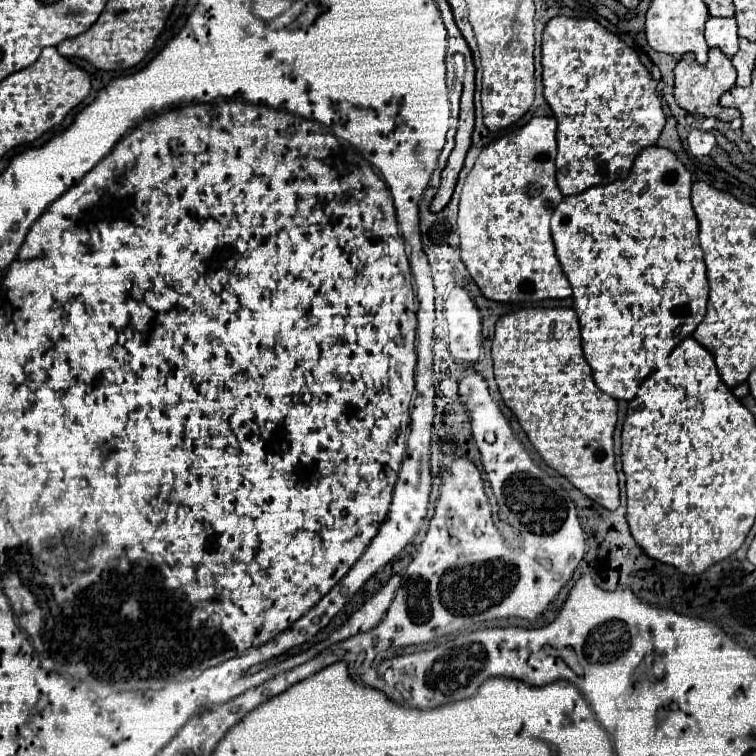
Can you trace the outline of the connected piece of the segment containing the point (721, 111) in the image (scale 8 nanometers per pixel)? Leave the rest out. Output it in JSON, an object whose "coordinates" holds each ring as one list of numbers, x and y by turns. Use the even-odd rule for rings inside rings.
{"coordinates":[[710,48,708,52,708,62,704,66,700,66,696,60,694,60,694,54,684,54,682,60,676,64,674,68,674,78,676,78,676,84,674,84,674,98,678,102,680,108,688,110,690,114,694,116,702,116,702,118,718,118,722,122,730,122,734,118,740,116,738,110,734,108,722,108,718,104,720,96,724,92,728,92,734,84,736,84,736,70,730,62,730,58,726,58,718,48]]}

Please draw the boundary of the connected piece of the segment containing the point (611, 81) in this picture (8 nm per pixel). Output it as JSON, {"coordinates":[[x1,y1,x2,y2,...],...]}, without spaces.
{"coordinates":[[556,16,546,24,542,34,542,68,544,98,558,120,556,184,560,192,564,196,574,196,592,186,626,178,634,158,642,148,656,144,666,122,662,102,656,96,656,82,638,54,596,20]]}

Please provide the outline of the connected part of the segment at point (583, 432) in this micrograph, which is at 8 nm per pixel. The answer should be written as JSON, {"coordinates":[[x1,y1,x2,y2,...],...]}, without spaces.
{"coordinates":[[522,308,504,314,496,322,492,342,494,376,504,398,504,404,514,412,528,440,540,452,544,462,568,478,584,496,598,502,606,510,616,510,620,504,618,476,614,470,614,428,618,404,604,394,592,380,592,370,580,348,578,316,570,308]]}

